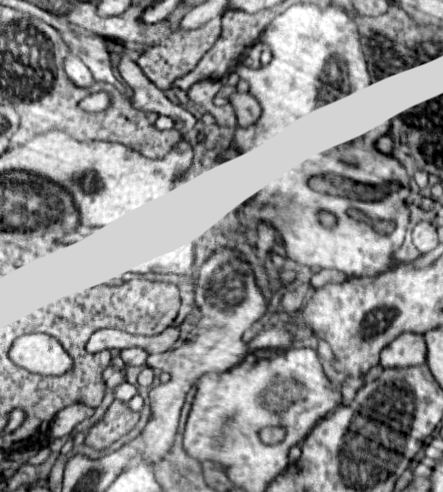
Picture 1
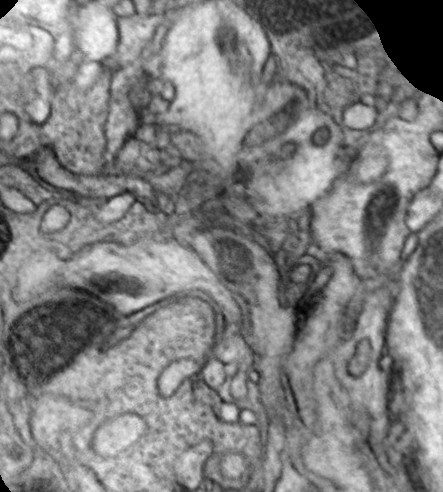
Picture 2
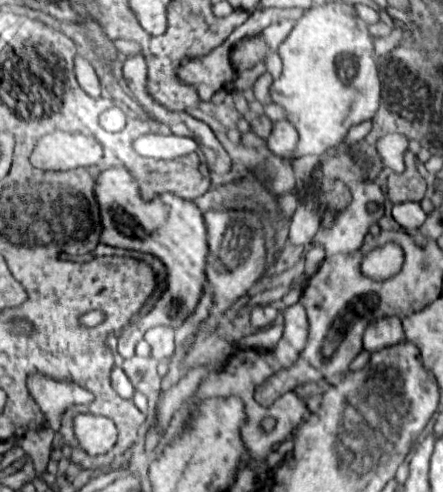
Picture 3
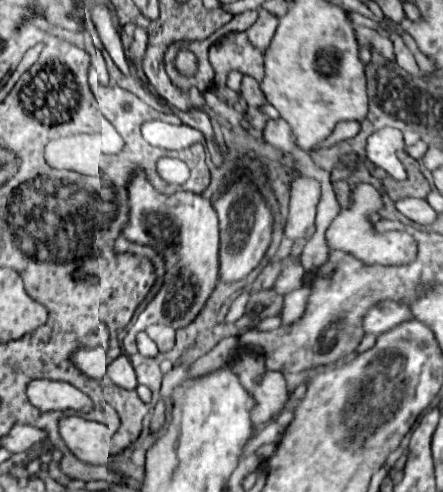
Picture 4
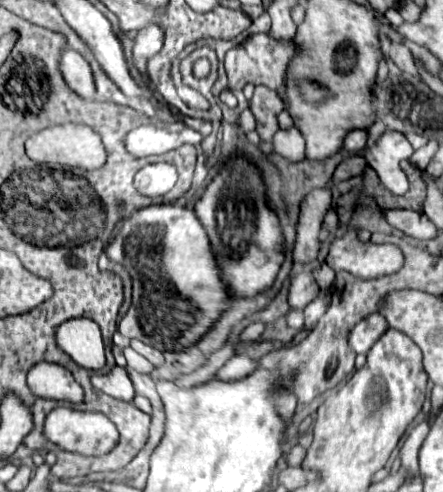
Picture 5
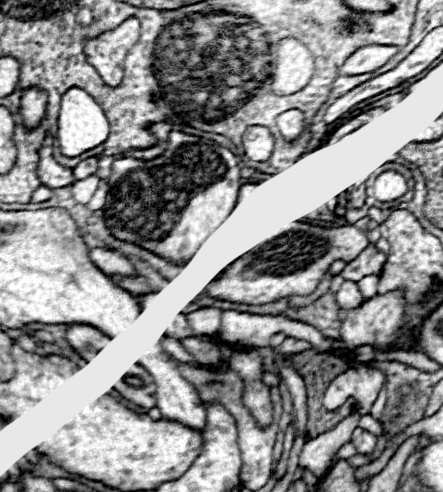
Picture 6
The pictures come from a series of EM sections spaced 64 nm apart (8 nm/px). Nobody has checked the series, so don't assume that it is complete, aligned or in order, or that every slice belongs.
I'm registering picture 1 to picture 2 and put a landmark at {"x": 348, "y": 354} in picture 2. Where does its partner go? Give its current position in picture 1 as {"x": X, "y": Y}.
{"x": 269, "y": 421}

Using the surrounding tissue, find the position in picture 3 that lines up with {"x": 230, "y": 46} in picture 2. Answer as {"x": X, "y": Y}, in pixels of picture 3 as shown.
{"x": 343, "y": 80}

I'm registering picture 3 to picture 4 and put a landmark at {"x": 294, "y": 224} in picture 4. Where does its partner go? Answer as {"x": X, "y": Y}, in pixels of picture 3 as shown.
{"x": 299, "y": 235}

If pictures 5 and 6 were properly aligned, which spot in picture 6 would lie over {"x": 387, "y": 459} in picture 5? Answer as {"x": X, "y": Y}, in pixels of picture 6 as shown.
{"x": 53, "y": 469}

